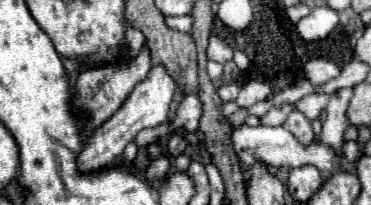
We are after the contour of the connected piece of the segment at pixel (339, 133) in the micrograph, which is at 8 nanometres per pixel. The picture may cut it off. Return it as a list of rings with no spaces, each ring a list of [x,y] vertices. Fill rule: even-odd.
[[[341,89],[337,93],[333,93],[325,113],[325,121],[323,121],[323,131],[321,131],[321,141],[325,145],[329,145],[337,155],[341,155],[341,149],[345,145],[345,131],[351,125],[349,117],[347,117],[347,107],[349,107],[349,99],[353,95],[353,89]]]

